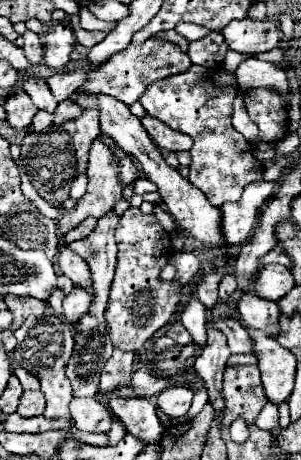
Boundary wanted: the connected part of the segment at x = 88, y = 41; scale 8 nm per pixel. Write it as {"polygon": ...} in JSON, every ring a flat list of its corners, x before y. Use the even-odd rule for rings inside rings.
{"polygon":[[71,17,71,27,73,27,75,35,77,35,77,41,79,41,81,45,85,45,85,47,91,47,91,45,99,43,99,41,105,37,105,33,99,33,99,31,85,31,85,29,81,29,81,27,79,27,79,17]]}

